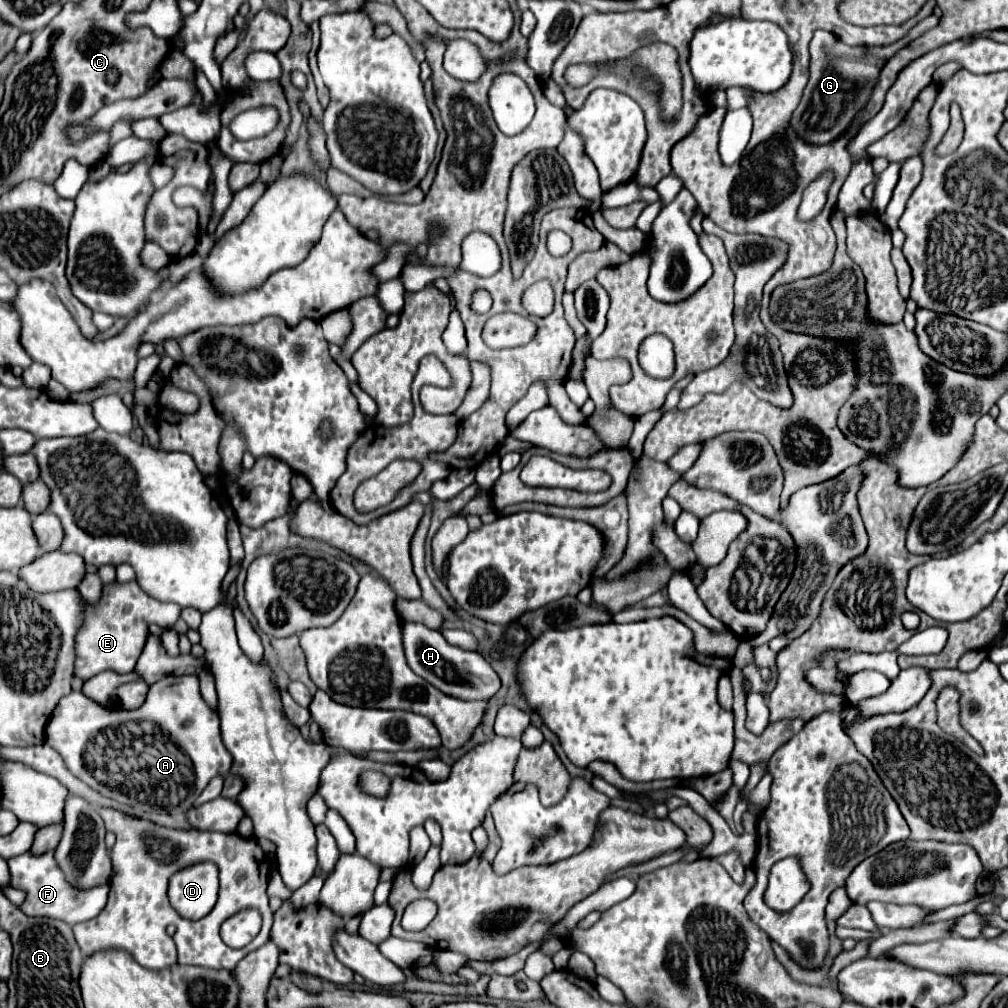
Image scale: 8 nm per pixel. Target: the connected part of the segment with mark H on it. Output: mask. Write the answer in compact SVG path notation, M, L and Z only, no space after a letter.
M403 621L403 645L409 667L423 679L427 679L441 693L451 697L459 697L463 701L489 701L499 689L499 675L491 669L491 665L475 651L465 651L445 641L441 631L429 629L423 623L407 623Z

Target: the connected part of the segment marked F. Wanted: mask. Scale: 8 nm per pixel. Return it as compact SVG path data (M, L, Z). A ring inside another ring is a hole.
M53 851L33 857L31 853L23 853L15 859L9 859L9 871L11 871L11 887L25 891L25 903L21 905L21 911L31 915L31 917L51 917L51 919L61 919L69 925L75 925L79 921L87 921L97 917L103 907L107 905L107 893L109 885L94 887L91 891L75 891L65 879L63 873L59 871Z

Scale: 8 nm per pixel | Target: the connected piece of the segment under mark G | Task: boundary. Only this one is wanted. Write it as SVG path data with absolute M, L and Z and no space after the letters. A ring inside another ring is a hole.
M817 29L811 37L809 53L809 81L791 115L791 127L805 143L823 145L837 139L863 109L863 103L867 103L881 69L881 47L851 47L841 43L833 33Z

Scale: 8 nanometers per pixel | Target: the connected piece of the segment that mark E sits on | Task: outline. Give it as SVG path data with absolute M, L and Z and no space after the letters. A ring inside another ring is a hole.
M127 581L127 583L107 583L103 585L101 591L101 599L97 603L87 603L85 599L81 599L83 603L83 623L75 635L75 665L73 665L73 675L87 681L93 675L101 673L101 671L115 671L115 673L131 673L135 669L135 663L147 643L149 637L149 625L161 625L161 627L171 627L175 625L175 621L181 615L181 607L175 603L161 603L153 597L149 597L145 591L141 591L141 587L135 581Z

